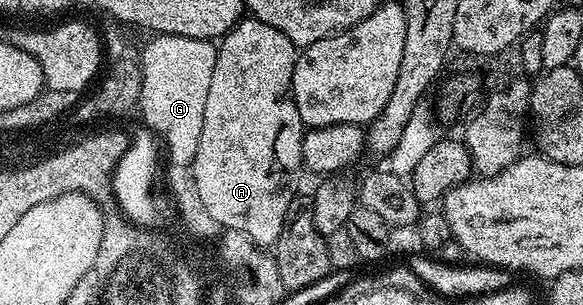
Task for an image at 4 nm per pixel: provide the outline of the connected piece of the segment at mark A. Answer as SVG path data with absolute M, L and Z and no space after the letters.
M242 18L227 34L219 41L217 47L217 61L214 64L214 74L211 75L210 90L207 91L206 106L203 107L201 148L199 160L196 162L196 176L199 180L200 195L203 196L204 204L208 211L216 219L226 224L237 226L237 230L246 234L255 244L261 246L275 245L278 234L282 234L282 222L286 218L286 210L290 210L290 202L298 194L296 188L300 184L300 172L304 168L302 158L302 142L304 141L305 126L298 114L298 106L291 98L292 75L296 65L298 49L296 45L282 34L282 30L274 30L274 26L266 26L266 22L255 18Z

